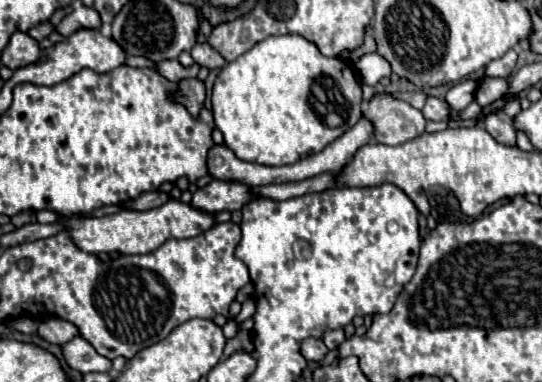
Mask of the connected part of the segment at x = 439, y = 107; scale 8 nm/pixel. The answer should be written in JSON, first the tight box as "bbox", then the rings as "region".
{"bbox":[422,96,450,122],"region":[[[428,96],[426,98],[426,104],[422,108],[422,114],[426,120],[442,120],[442,122],[448,122],[450,118],[450,106],[444,98],[434,98],[434,96]]]}

